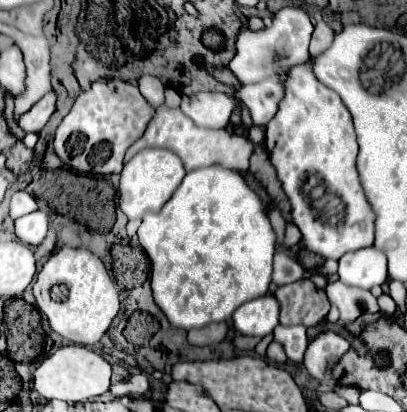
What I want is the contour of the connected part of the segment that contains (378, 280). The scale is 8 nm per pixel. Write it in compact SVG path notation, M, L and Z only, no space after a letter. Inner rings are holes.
M365 247L353 253L345 253L339 259L339 279L361 289L383 285L387 281L387 259L383 251Z

